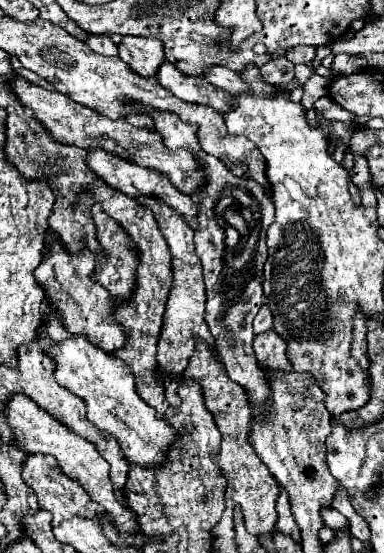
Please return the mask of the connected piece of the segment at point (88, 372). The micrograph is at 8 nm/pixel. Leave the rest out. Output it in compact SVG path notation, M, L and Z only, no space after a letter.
M72 334L68 340L54 342L48 350L50 358L56 362L54 378L86 402L86 418L118 440L128 464L146 466L146 462L166 460L170 448L180 438L180 432L158 418L154 410L142 398L138 398L134 390L134 374L126 362L120 362L116 356L100 350L84 334Z

